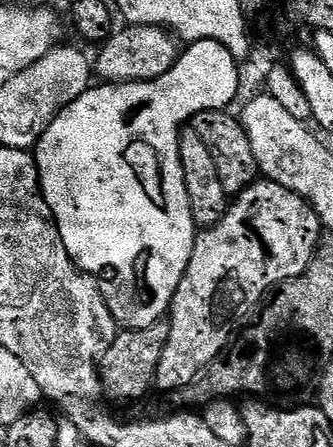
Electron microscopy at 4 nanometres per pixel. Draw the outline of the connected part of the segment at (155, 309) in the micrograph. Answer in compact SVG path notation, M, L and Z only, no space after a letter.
M195 40L190 48L181 53L177 62L164 74L155 80L145 80L139 84L107 84L99 83L97 86L87 88L80 98L76 98L64 111L48 126L48 130L38 140L36 145L36 159L38 161L38 182L42 186L42 197L46 199L54 220L58 223L60 238L74 259L74 263L88 276L98 281L98 289L102 292L104 302L108 306L115 325L123 329L147 328L157 320L163 319L169 313L170 304L174 300L176 290L186 273L188 262L192 258L192 246L196 235L196 225L192 218L192 210L188 202L188 190L184 186L184 170L180 166L180 146L178 139L183 128L193 121L196 114L204 110L226 110L230 103L238 96L238 68L239 61L228 54L228 50L215 40Z

